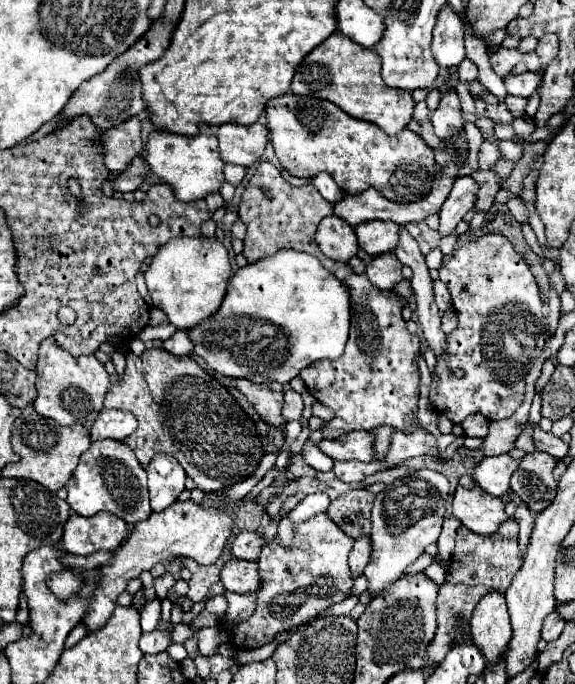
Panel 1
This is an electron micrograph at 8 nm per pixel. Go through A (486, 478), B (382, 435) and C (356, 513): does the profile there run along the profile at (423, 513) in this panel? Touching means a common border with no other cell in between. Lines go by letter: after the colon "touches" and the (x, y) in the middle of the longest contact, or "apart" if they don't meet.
A: apart
B: apart
C: touches (370, 515)

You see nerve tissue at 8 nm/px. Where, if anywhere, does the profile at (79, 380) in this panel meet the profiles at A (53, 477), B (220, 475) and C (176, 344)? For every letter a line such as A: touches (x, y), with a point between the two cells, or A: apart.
A: touches (59, 423)
B: touches (105, 396)
C: apart

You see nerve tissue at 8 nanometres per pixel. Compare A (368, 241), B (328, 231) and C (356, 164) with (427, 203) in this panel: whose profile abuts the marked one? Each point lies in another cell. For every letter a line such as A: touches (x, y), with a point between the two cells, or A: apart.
A: touches (381, 220)
B: touches (343, 220)
C: touches (389, 198)

